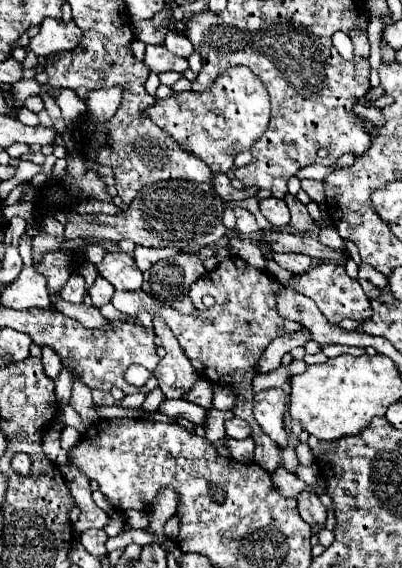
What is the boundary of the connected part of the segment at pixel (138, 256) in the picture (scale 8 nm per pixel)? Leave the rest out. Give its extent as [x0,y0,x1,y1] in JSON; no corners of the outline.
[134,245,181,271]

